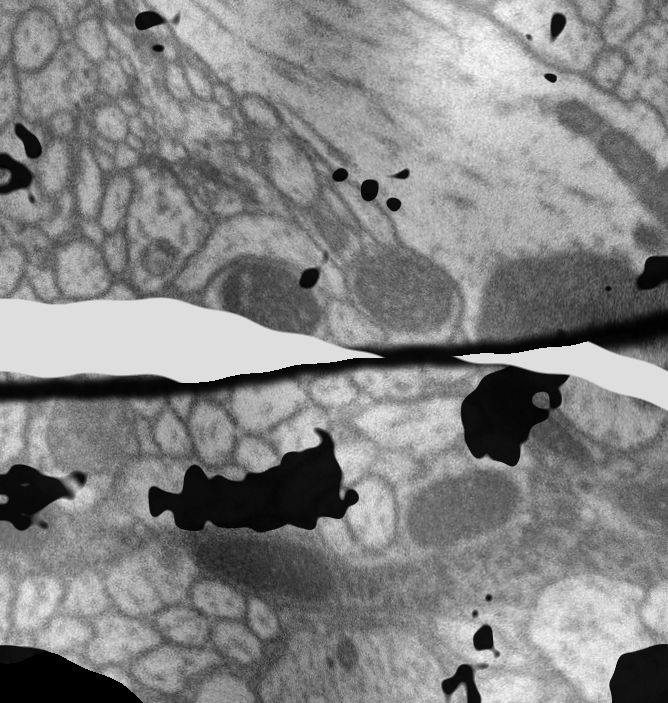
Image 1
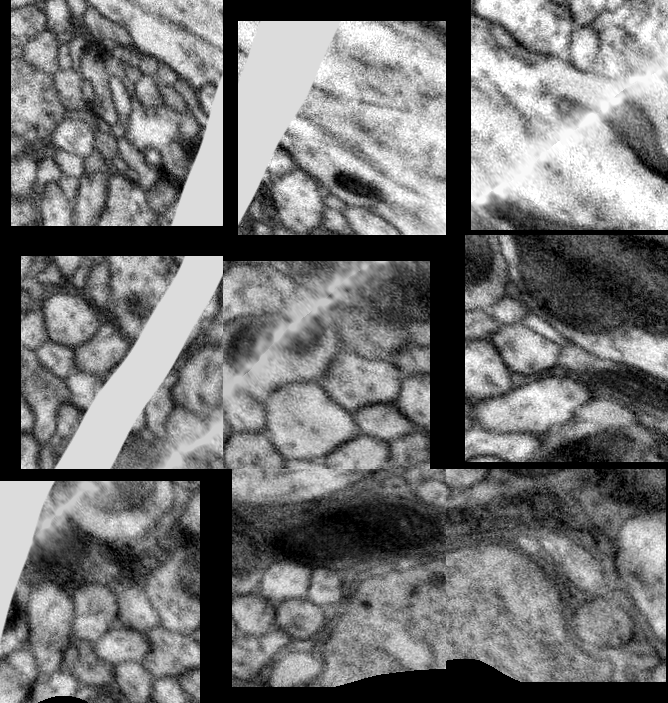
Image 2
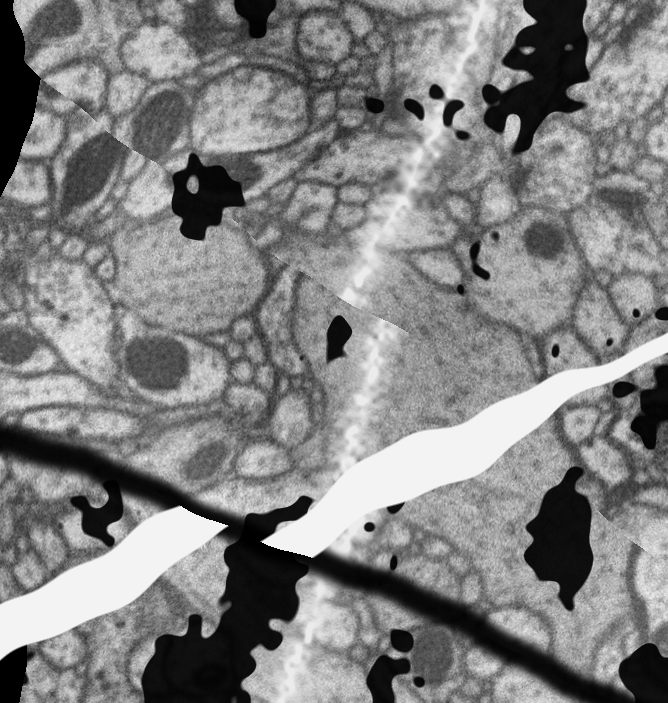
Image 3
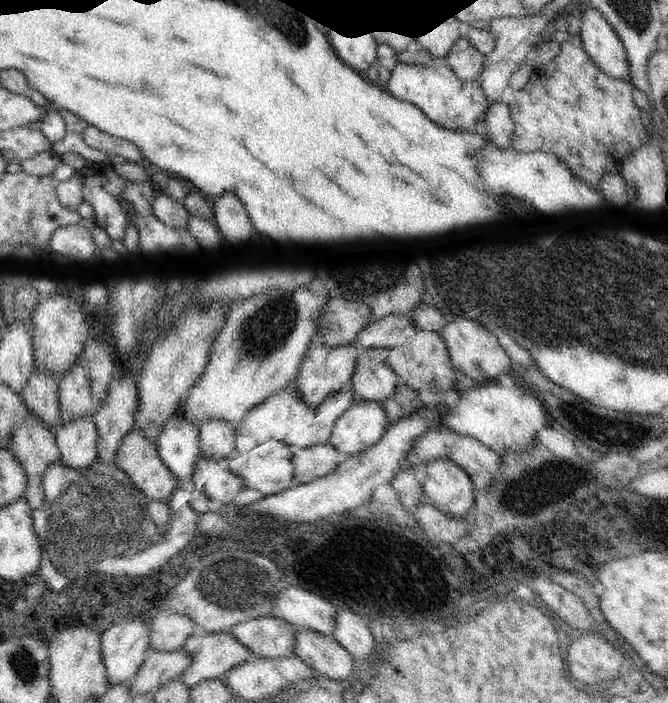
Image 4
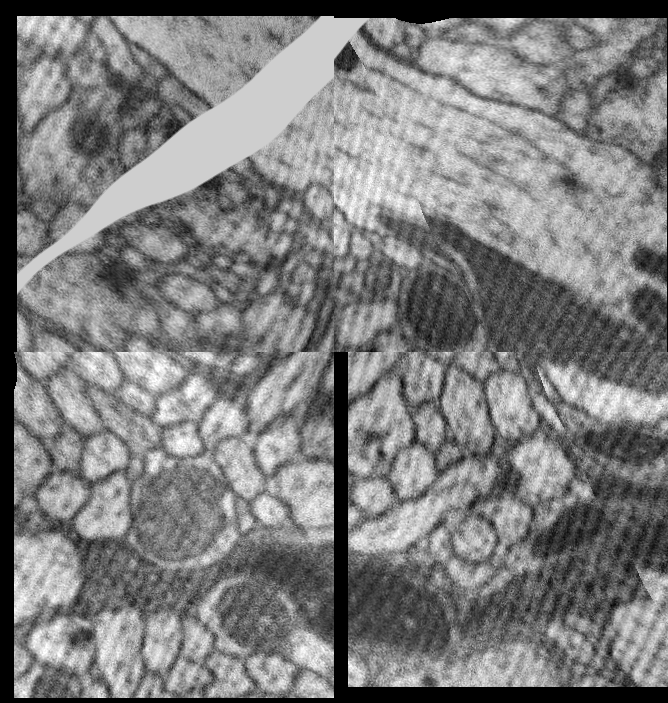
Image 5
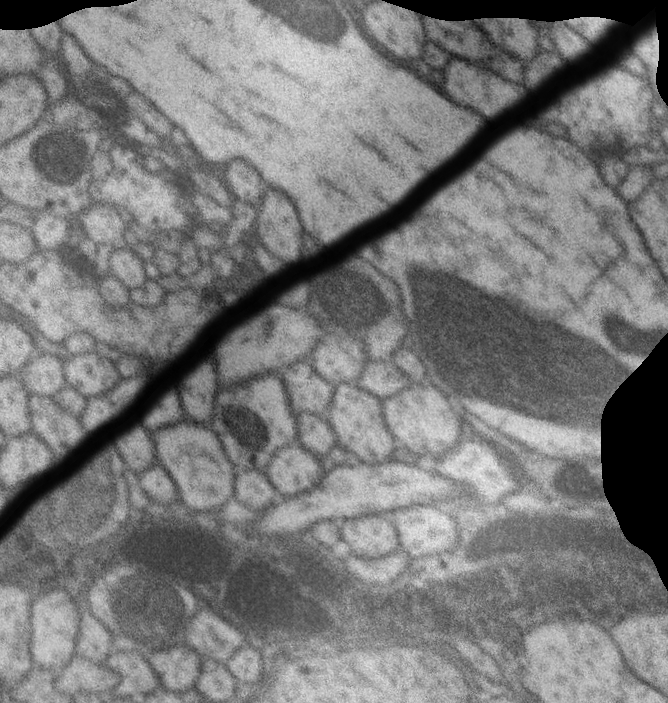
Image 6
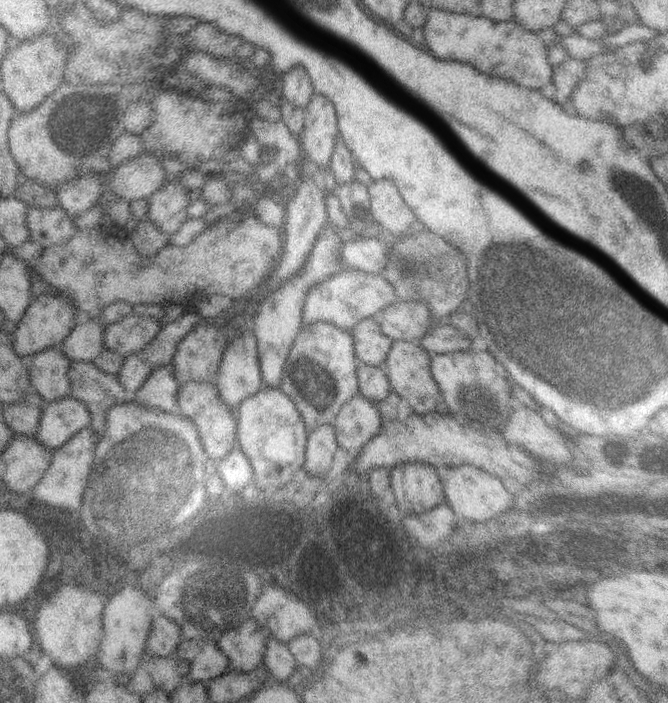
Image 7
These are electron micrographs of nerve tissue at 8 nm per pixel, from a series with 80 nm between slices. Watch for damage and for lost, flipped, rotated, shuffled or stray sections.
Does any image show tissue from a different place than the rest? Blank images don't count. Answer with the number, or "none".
3

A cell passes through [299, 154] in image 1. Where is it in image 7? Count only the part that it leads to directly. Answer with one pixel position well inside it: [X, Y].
[319, 133]

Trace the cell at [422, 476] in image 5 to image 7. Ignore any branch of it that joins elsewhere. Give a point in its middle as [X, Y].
[357, 423]

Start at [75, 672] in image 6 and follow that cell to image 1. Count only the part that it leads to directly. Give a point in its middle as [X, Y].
[63, 634]

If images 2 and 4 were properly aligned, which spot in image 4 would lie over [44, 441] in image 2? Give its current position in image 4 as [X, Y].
[37, 513]

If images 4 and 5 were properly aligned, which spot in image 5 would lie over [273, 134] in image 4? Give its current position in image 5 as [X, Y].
[334, 142]

